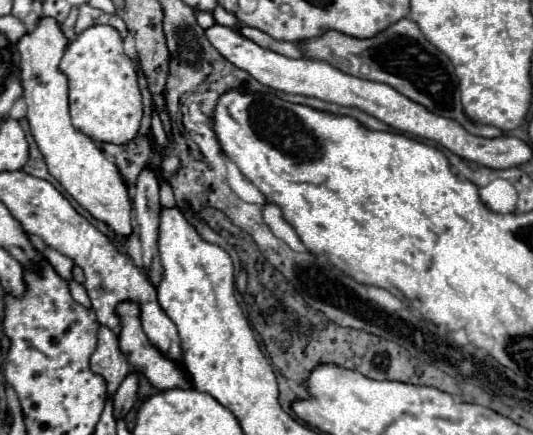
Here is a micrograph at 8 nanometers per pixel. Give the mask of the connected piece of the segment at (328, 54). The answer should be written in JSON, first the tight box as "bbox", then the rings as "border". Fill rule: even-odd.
{"bbox":[300,19,504,139],"border":[[[400,19],[374,39],[350,39],[338,31],[328,31],[326,35],[318,39],[310,39],[306,43],[300,43],[306,51],[308,57],[328,61],[330,65],[338,67],[340,71],[368,79],[368,81],[378,81],[394,87],[398,93],[406,95],[408,99],[414,99],[416,103],[422,103],[436,115],[448,117],[458,121],[468,133],[494,139],[502,137],[504,133],[498,127],[490,125],[480,125],[474,123],[466,117],[462,103],[460,103],[460,91],[458,91],[458,77],[454,73],[454,65],[442,51],[438,51],[426,37],[420,33],[418,25],[412,19]]]}

